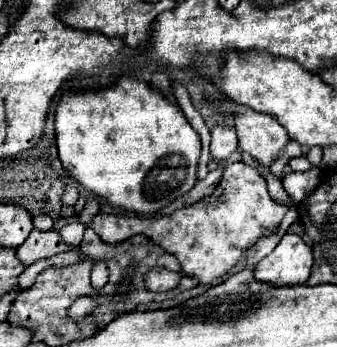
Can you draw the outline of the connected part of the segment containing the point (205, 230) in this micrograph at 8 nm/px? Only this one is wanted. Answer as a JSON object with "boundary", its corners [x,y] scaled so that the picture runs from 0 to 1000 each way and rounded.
{"boundary":[[[682,470],[641,533],[641,550],[564,597],[540,597],[510,620],[469,631],[291,614],[261,654],[320,700],[368,695],[404,671],[439,677],[463,706],[528,746],[546,793],[582,798],[593,816],[617,821],[665,798],[760,695],[813,677],[855,602],[849,585],[825,585],[801,568],[783,510],[754,481]]]}

